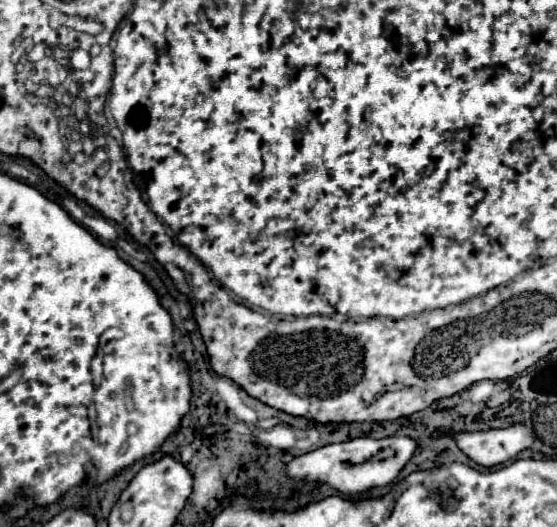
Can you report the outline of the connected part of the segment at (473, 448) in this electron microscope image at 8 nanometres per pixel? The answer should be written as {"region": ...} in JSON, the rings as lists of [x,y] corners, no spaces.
{"region":[[[523,424],[509,426],[505,430],[487,430],[487,432],[463,432],[455,436],[457,446],[479,466],[493,468],[511,458],[521,450],[531,448],[535,442],[533,430]]]}

